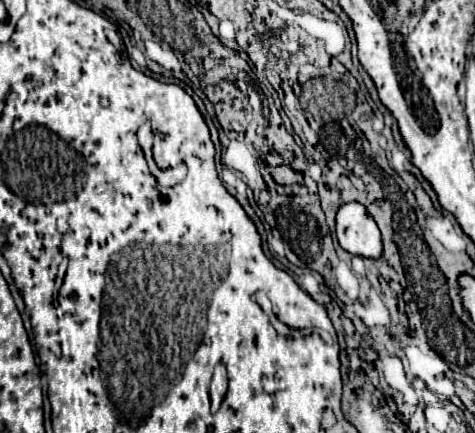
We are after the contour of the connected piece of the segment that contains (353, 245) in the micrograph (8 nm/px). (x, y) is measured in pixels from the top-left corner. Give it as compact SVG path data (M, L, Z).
M345 203L337 211L337 239L351 255L377 259L383 251L381 233L361 203Z

